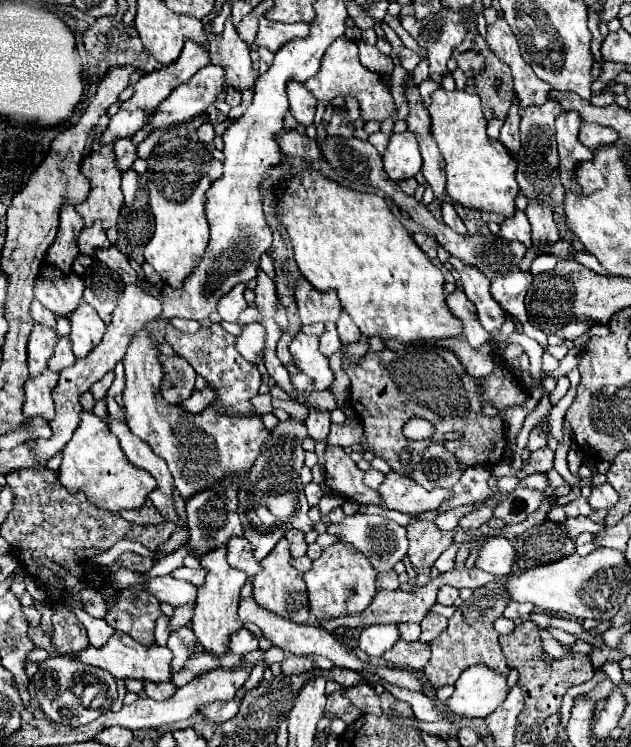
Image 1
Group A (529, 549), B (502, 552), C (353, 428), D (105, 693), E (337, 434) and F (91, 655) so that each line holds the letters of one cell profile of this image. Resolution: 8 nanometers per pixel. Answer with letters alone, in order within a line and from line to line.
A
B
C E
D
F

